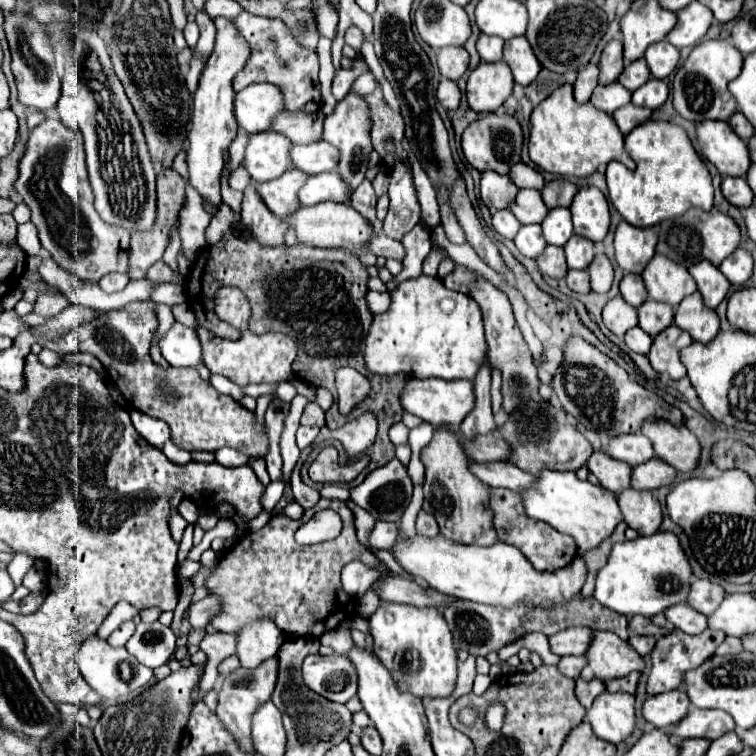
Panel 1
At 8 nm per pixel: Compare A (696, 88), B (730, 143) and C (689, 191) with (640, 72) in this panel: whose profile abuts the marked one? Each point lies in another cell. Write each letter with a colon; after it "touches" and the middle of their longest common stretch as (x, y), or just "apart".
A: apart
B: apart
C: apart

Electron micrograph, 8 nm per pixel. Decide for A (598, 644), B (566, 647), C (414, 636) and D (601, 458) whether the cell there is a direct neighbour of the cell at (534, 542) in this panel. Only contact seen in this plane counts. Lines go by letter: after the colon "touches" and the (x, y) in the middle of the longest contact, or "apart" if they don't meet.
A: apart
B: apart
C: apart
D: apart

